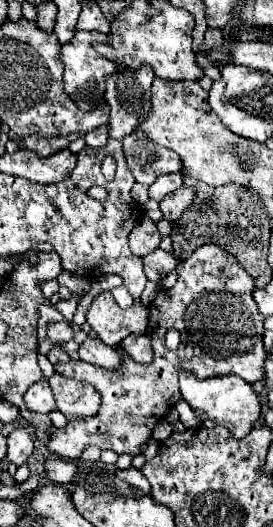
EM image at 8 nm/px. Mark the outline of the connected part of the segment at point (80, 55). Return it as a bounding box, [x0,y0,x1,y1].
[61,30,117,112]

